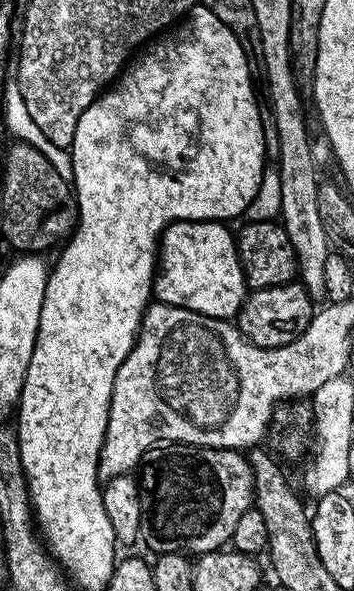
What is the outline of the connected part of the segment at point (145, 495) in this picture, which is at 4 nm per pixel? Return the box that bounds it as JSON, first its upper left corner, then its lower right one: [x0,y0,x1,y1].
[137,444,255,555]

